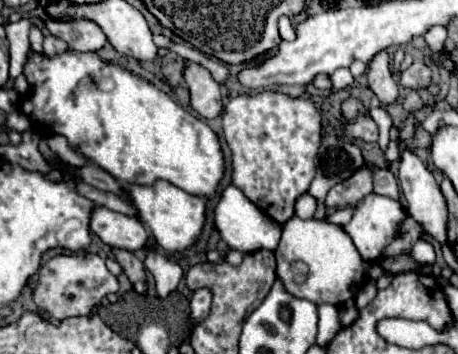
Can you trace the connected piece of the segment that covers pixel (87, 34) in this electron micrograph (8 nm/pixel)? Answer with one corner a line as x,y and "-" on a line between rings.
46,18
44,24
52,36
62,38
76,52
98,52
108,42
100,26
90,20
58,22
58,20

